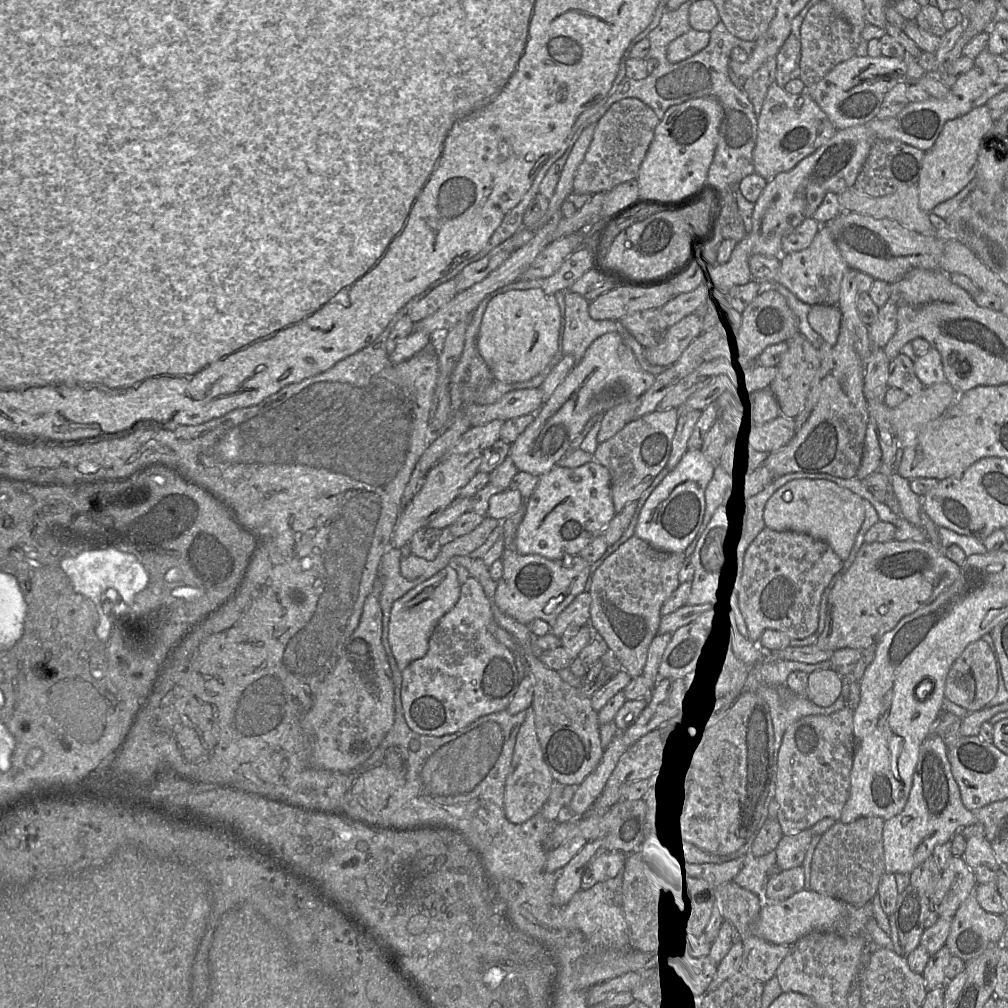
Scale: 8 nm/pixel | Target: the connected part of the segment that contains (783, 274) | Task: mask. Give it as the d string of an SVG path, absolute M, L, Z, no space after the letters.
M826 225L821 228L812 243L804 250L791 252L781 261L777 284L786 287L804 303L838 305L842 280L850 267L842 257Z

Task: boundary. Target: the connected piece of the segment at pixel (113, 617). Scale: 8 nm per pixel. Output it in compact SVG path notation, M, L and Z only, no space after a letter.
M116 547L92 548L61 561L61 567L70 579L74 590L90 599L98 612L97 636L107 641L115 622L129 614L135 596L146 589L149 573L131 553Z

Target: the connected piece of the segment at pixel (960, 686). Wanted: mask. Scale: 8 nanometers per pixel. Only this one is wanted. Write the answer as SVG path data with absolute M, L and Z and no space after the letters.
M982 639L968 644L953 662L945 681L945 697L969 712L983 709L995 696L998 674L994 653Z

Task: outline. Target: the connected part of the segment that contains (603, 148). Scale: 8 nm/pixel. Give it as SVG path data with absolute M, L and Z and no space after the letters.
M637 98L615 102L596 124L593 139L575 174L573 193L594 195L636 179L659 122L653 109Z

